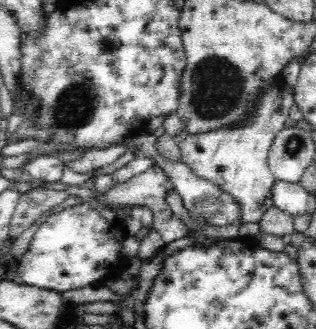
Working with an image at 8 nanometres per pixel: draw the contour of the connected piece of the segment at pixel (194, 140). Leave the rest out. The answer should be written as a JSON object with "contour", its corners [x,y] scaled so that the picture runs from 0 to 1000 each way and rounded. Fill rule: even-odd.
{"contour":[[[889,231],[889,240],[867,240],[851,261],[826,264],[826,274],[813,277],[813,295],[801,301],[782,343],[769,350],[775,362],[763,362],[763,368],[750,368],[750,374],[737,374],[737,380],[722,386],[687,386],[687,392],[674,392],[674,398],[649,407],[592,407],[582,429],[563,438],[576,465],[573,489],[611,517],[614,532],[693,562],[712,587],[725,587],[731,599],[744,602],[744,611],[759,623],[756,678],[763,681],[823,675],[839,641],[870,626],[861,574],[877,544],[870,544],[870,535],[851,514],[848,465],[883,398],[896,398],[896,377],[908,368],[915,334],[927,325],[927,316],[930,267],[911,261],[908,252],[896,252],[896,234]]]}

